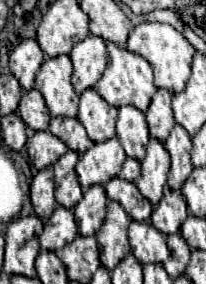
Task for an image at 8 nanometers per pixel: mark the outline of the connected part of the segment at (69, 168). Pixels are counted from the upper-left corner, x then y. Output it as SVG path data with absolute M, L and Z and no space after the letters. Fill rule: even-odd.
M67 151L55 165L55 199L61 207L65 209L73 209L75 203L79 203L81 199L81 187L77 181L77 173L75 173L75 165L77 165L79 155L75 151Z

